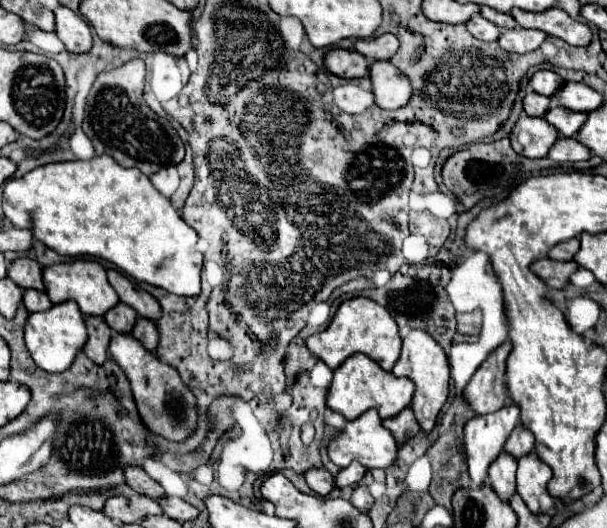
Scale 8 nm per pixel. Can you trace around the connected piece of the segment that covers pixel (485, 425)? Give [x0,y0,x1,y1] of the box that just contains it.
[464,402,520,488]

